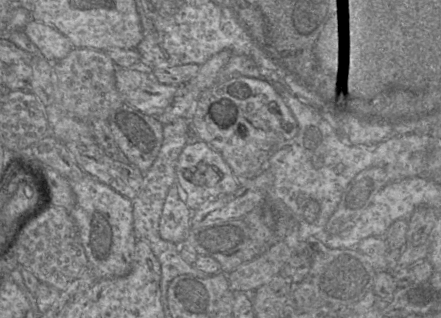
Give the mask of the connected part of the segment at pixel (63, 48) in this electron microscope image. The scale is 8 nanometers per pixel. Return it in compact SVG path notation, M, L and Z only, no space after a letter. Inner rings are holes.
M31 18L24 32L51 63L64 59L73 49L72 42L56 28Z

